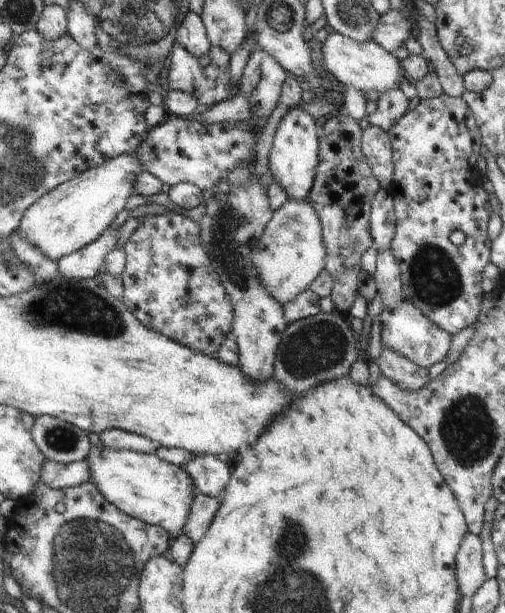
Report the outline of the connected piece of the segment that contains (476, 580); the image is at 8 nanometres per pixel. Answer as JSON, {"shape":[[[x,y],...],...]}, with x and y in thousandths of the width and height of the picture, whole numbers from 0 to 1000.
{"shape":[[[923,869],[901,907],[901,935],[911,974],[935,974],[964,945],[954,927],[952,904],[947,873]]]}

